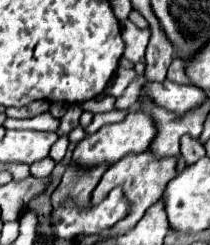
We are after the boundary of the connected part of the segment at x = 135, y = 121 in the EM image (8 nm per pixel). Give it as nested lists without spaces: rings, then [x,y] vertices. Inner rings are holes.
[[[128,111],[126,119],[120,123],[104,125],[94,135],[86,135],[74,149],[74,161],[82,161],[82,165],[100,165],[100,163],[116,163],[128,153],[142,153],[150,147],[156,137],[156,123],[144,111]]]

